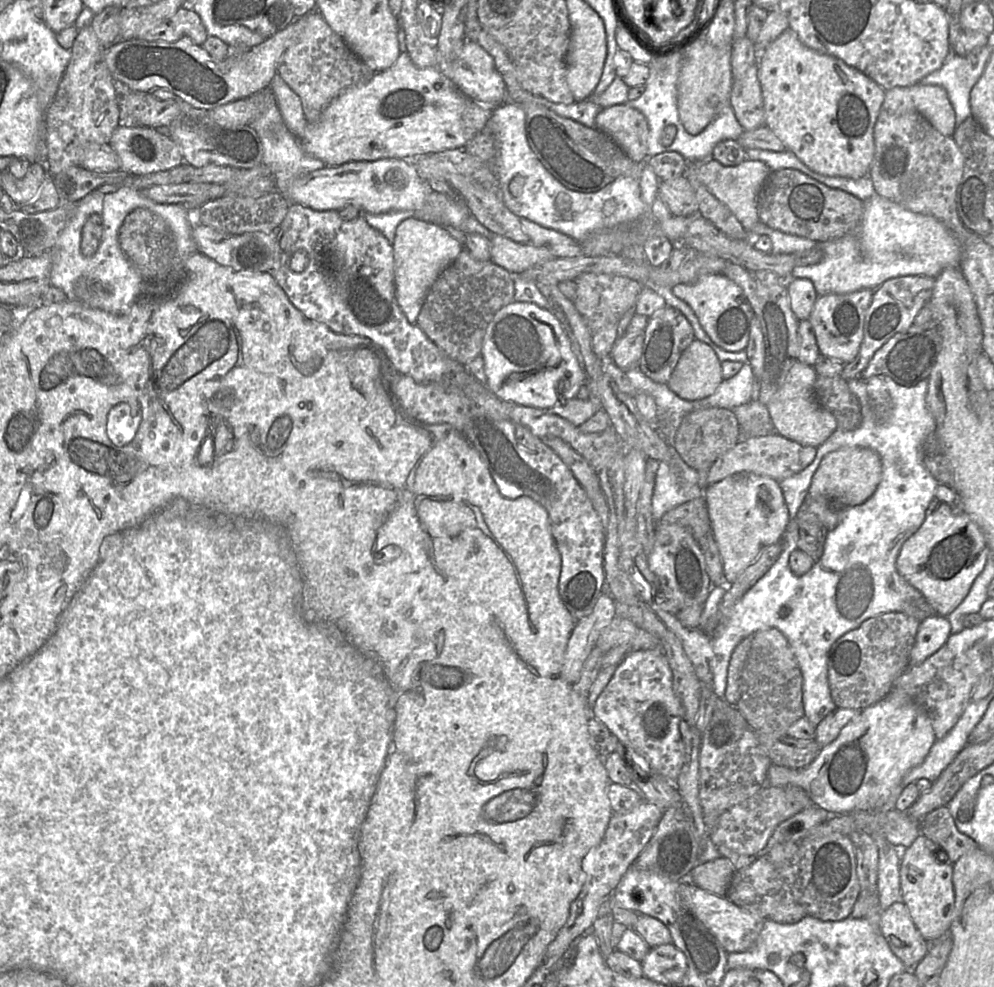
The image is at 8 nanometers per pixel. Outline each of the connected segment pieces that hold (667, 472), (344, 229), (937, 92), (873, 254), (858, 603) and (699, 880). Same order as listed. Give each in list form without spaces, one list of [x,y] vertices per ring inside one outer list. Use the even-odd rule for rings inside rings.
[[[670,446],[669,460],[659,461],[651,499],[655,523],[676,506],[703,497],[706,487],[698,483],[697,470],[688,466]]]
[[[291,203],[279,227],[282,258],[269,273],[304,316],[323,323],[336,333],[359,335],[372,340],[384,350],[399,373],[410,376],[417,382],[449,379],[456,372],[467,370],[466,365],[445,354],[418,325],[408,322],[396,299],[393,246],[364,217],[347,221],[336,210],[318,211]],[[298,250],[305,251],[309,256],[308,266],[302,272],[295,272],[290,268],[291,256]]]
[[[920,82],[909,87],[917,111],[942,135],[952,136],[956,129],[956,114],[946,90],[938,85]]]
[[[876,193],[864,201],[864,211],[857,232],[828,241],[814,241],[804,237],[787,234],[769,228],[758,221],[750,231],[748,239],[767,235],[772,242],[773,254],[803,253],[812,249],[822,252],[820,261],[813,265],[796,266],[789,278],[809,279],[818,296],[834,293],[847,294],[861,289],[875,290],[886,280],[904,276],[926,276],[936,278],[945,268],[960,266],[962,247],[954,234],[940,220],[930,215],[912,212],[897,203],[883,198]]]
[[[881,374],[890,397],[891,405],[886,415],[876,417],[868,403],[866,380],[855,377],[848,381],[850,391],[858,398],[861,406],[862,421],[855,430],[837,428],[830,437],[817,447],[814,460],[802,471],[779,482],[790,520],[783,534],[782,551],[769,570],[735,604],[730,615],[725,617],[714,629],[711,636],[715,667],[712,690],[724,700],[727,690],[728,667],[736,646],[746,637],[759,630],[777,628],[788,639],[796,656],[803,676],[804,717],[817,726],[837,706],[832,697],[828,682],[828,653],[834,642],[861,625],[865,620],[889,612],[903,612],[907,604],[923,594],[912,587],[898,573],[896,559],[903,543],[922,525],[929,503],[939,482],[925,468],[921,460],[921,447],[931,433],[936,431],[935,420],[926,405],[928,380],[924,379],[913,386],[903,386],[890,376]],[[843,447],[864,447],[874,450],[882,463],[882,477],[874,494],[864,503],[845,508],[841,522],[826,535],[822,557],[814,562],[812,568],[802,576],[795,575],[789,567],[790,554],[798,549],[799,525],[792,520],[802,505],[812,481],[813,474],[821,460],[828,453]]]
[[[720,857],[712,861],[699,862],[692,869],[689,880],[710,893],[726,897],[734,872],[732,863]]]

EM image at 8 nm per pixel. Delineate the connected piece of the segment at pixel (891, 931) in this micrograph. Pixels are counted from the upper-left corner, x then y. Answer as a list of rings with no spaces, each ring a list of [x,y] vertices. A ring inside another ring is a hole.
[[[902,900],[881,912],[879,932],[907,970],[921,962],[927,954],[926,940]]]

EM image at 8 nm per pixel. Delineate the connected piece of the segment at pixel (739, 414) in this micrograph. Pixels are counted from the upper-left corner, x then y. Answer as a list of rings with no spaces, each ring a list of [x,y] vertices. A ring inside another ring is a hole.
[[[751,400],[748,403],[739,405],[732,410],[740,426],[741,439],[751,435],[766,436],[772,430],[772,420],[767,407],[758,400]]]

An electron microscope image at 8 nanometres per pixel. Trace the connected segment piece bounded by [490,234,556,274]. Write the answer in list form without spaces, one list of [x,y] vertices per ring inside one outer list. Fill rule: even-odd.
[[[498,234],[492,235],[490,244],[490,260],[511,274],[520,274],[537,263],[556,259],[547,248],[521,244]]]

